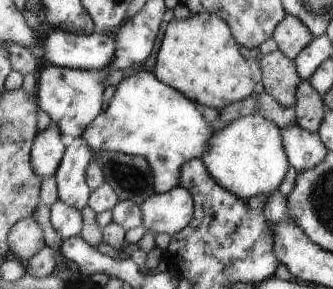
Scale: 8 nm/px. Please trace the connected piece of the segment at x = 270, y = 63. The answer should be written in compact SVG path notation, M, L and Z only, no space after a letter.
M277 49L262 57L260 68L265 92L282 106L293 107L297 102L297 89L303 81L293 59Z

